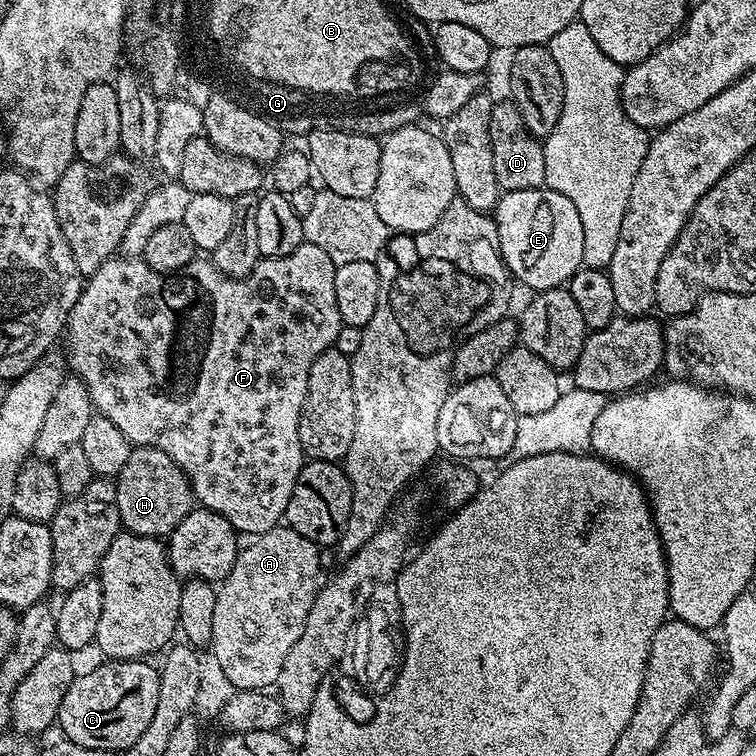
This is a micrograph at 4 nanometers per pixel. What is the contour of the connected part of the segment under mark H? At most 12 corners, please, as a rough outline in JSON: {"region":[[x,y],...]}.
{"region":[[133,447],[114,478],[120,523],[167,537],[192,481],[160,448]]}

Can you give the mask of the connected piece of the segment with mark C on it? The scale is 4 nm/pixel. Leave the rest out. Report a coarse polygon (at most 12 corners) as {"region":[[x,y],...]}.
{"region":[[144,658],[81,671],[62,698],[69,744],[122,754],[154,718]]}

